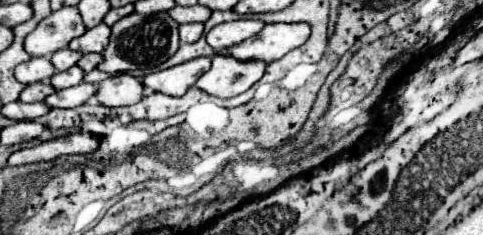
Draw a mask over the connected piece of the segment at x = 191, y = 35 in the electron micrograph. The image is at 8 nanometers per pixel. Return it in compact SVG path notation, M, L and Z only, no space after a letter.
M201 23L179 25L179 37L181 37L181 43L195 43L201 35L203 35L203 25L201 25Z

